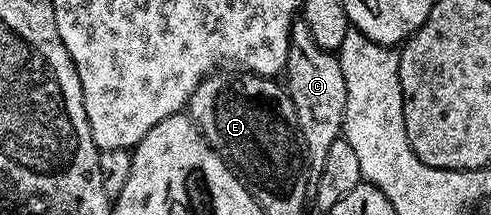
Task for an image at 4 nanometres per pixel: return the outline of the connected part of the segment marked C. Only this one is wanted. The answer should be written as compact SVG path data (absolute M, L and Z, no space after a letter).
M303 21L294 22L290 35L288 75L287 90L300 116L299 130L307 148L307 163L310 168L319 169L327 161L331 141L338 139L343 131L347 81L343 81L340 58L334 52L318 47L311 37L309 26Z

